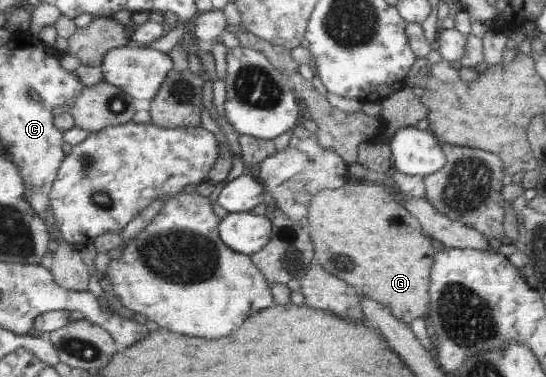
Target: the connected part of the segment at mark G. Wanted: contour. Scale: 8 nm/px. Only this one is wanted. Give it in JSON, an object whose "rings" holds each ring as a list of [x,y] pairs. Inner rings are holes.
{"rings":[[[358,182],[348,183],[343,188],[337,190],[327,189],[322,192],[318,192],[316,197],[312,200],[309,207],[309,233],[315,244],[316,256],[318,257],[320,264],[324,265],[326,270],[330,273],[336,274],[336,277],[344,278],[348,283],[348,286],[352,288],[358,288],[362,294],[366,294],[368,298],[372,298],[376,302],[383,304],[386,308],[389,308],[389,312],[393,318],[396,318],[400,322],[410,323],[412,320],[420,317],[424,318],[426,310],[428,310],[428,280],[429,269],[433,264],[434,248],[432,248],[430,239],[421,232],[420,224],[404,210],[403,206],[396,206],[392,200],[384,198],[384,192],[382,188],[378,188],[375,183]]]}

